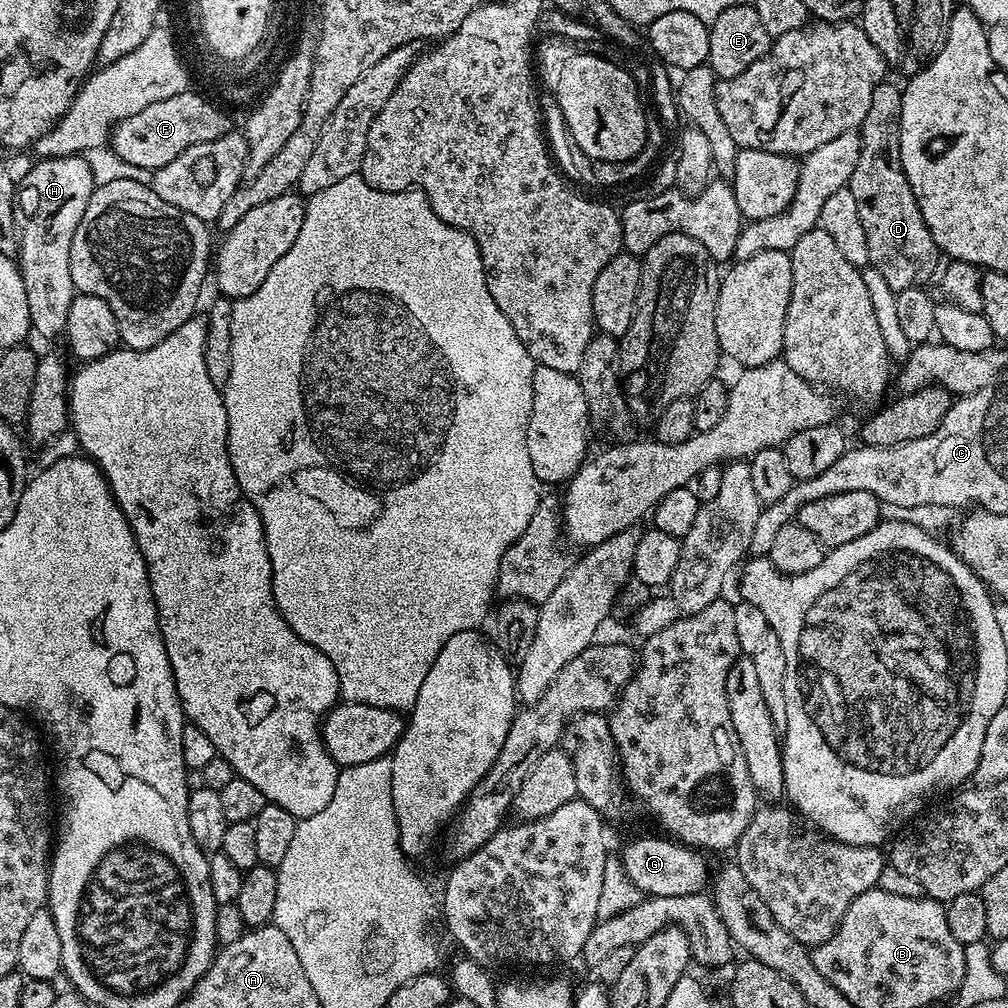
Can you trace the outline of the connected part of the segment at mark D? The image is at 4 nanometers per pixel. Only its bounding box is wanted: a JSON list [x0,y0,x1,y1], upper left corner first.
[848,82,942,293]

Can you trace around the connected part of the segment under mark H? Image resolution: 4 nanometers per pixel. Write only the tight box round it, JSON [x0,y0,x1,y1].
[16,155,94,232]

